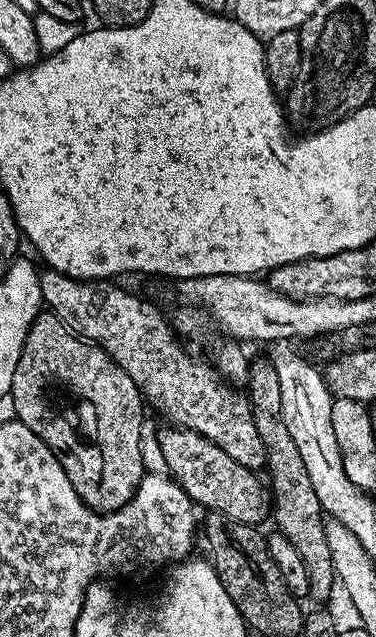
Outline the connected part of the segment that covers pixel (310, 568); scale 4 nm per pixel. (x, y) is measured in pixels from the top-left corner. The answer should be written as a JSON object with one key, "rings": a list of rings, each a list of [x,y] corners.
{"rings":[[[270,359],[250,361],[245,388],[249,393],[257,434],[261,434],[267,455],[265,472],[271,475],[269,492],[273,497],[274,527],[289,538],[289,542],[293,542],[293,550],[301,554],[305,571],[309,574],[310,599],[327,602],[323,600],[329,599],[331,591],[337,588],[337,577],[329,554],[329,538],[325,538],[325,513],[313,490],[313,482],[309,482],[309,470],[305,470],[305,462],[301,462],[301,453],[289,434],[289,426],[285,426],[285,414],[281,414],[281,382]]]}

